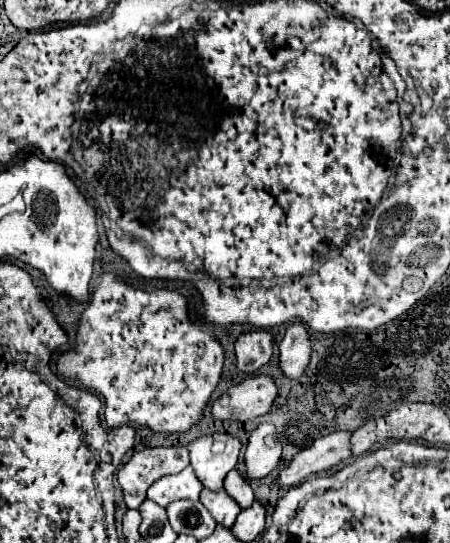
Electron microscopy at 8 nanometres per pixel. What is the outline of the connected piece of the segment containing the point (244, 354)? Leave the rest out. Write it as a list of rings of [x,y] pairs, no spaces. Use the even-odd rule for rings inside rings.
[[[267,331],[243,333],[235,343],[237,367],[243,373],[255,373],[271,359],[271,335]]]

